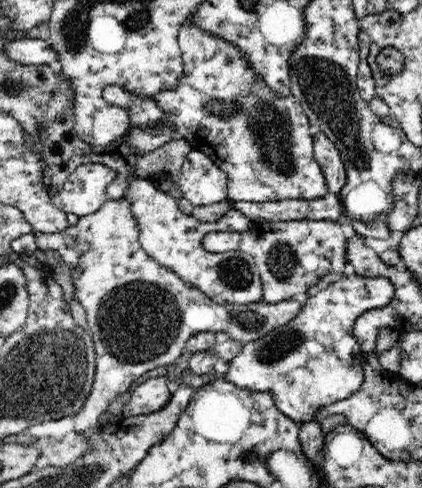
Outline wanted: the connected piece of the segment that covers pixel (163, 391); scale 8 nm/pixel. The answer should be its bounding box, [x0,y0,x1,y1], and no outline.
[121,377,172,419]

